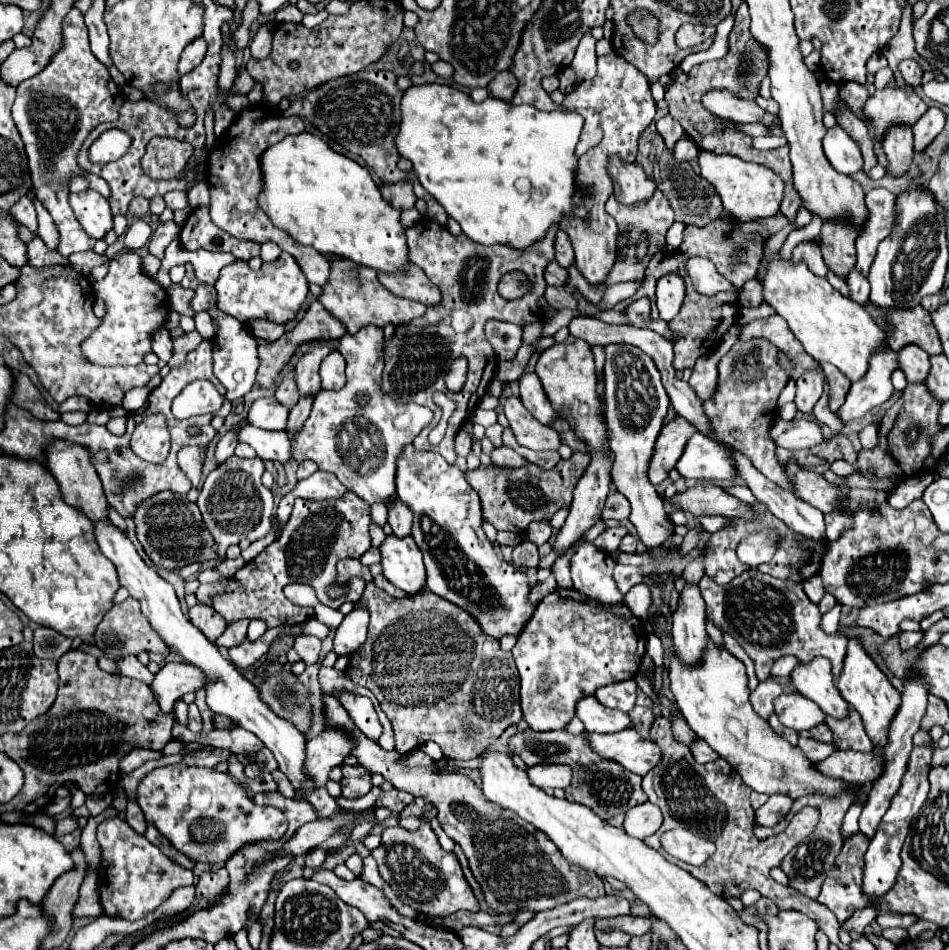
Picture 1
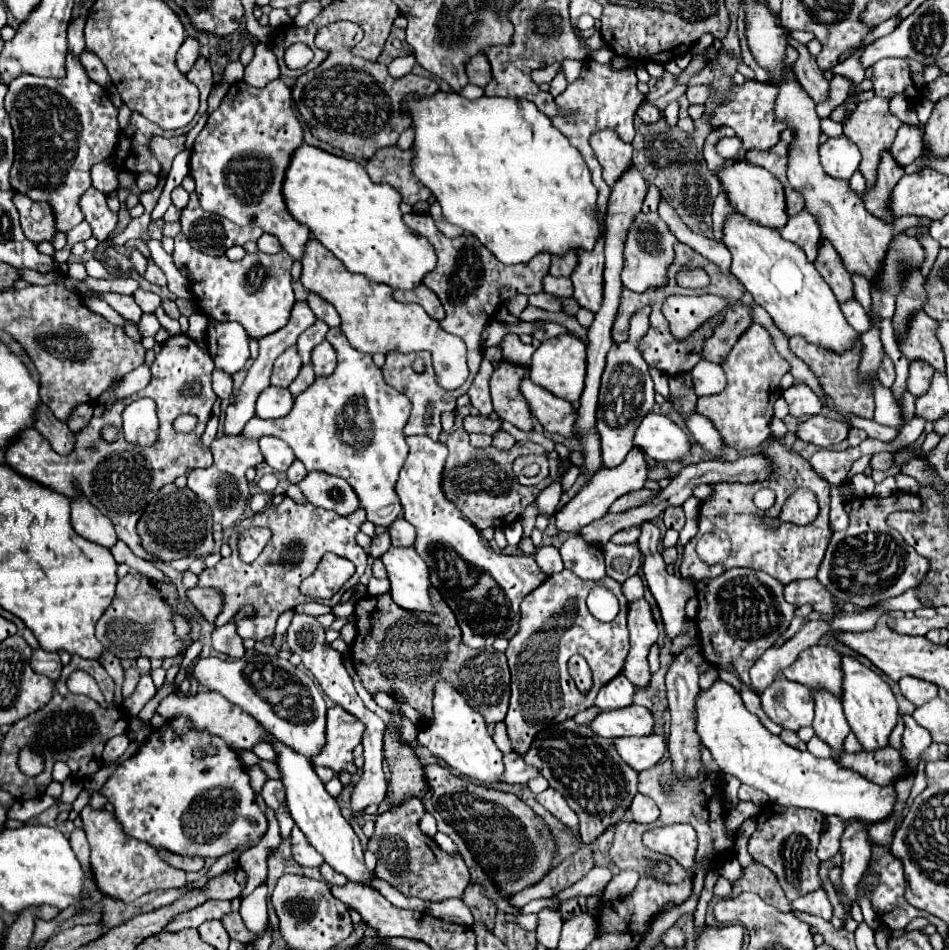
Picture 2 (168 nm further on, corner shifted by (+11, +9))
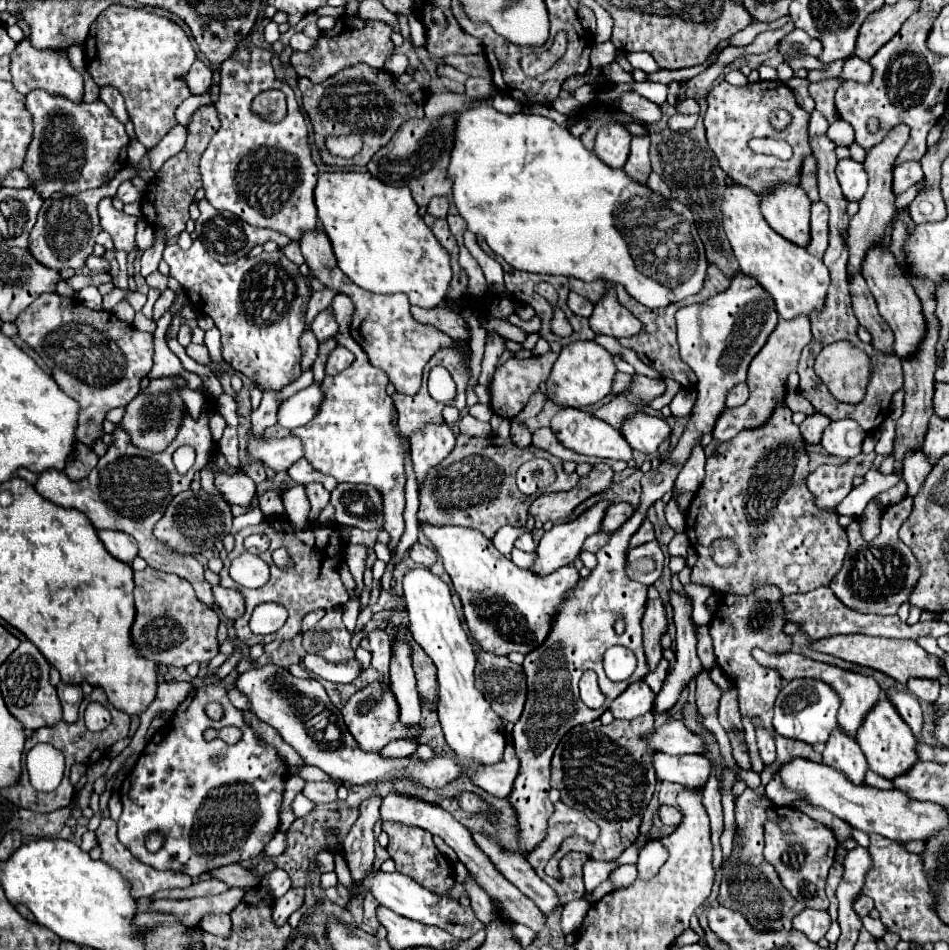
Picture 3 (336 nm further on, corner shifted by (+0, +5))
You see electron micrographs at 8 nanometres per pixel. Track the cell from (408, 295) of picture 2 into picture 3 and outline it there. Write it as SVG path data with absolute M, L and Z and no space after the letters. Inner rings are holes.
M412 307L412 317L414 317L418 323L436 327L438 331L446 333L446 335L452 337L454 341L468 341L468 337L470 337L464 319L462 319L458 313L450 311L450 309L444 309L444 307L436 307L436 309Z

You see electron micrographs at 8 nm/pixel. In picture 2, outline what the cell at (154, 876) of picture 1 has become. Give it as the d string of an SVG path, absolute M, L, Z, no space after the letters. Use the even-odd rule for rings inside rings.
M85 807L81 811L83 829L87 833L87 841L91 845L91 869L97 883L97 889L105 893L111 899L131 903L137 901L141 895L157 891L157 889L171 889L171 887L183 887L185 871L175 869L159 859L157 849L129 837L123 829L117 817L105 809L93 811Z

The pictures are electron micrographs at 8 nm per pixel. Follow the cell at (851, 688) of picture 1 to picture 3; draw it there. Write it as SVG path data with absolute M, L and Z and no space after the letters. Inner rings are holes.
M888 699L878 701L876 707L864 719L864 725L860 727L860 733L858 733L858 745L868 761L870 771L874 771L880 777L890 779L890 781L904 775L906 771L910 771L912 765L918 761L916 737L912 735L908 725L904 725L904 721L896 713L896 709L892 709L892 703Z

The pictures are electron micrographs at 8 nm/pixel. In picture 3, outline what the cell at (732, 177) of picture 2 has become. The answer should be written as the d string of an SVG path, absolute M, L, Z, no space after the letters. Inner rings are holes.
M782 183L768 195L760 195L762 213L768 225L792 241L794 245L808 247L810 243L810 199L804 189Z

